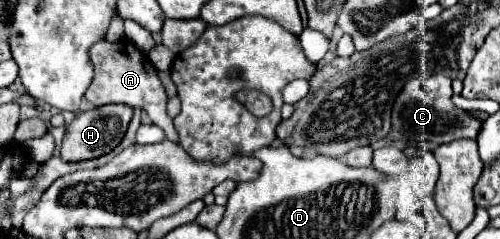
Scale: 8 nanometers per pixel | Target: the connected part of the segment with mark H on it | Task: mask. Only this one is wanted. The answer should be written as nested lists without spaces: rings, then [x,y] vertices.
[[[106,104],[88,112],[80,112],[66,128],[66,134],[60,146],[60,158],[64,162],[82,162],[82,160],[98,158],[112,152],[122,142],[130,118],[132,118],[132,108],[124,104]]]

